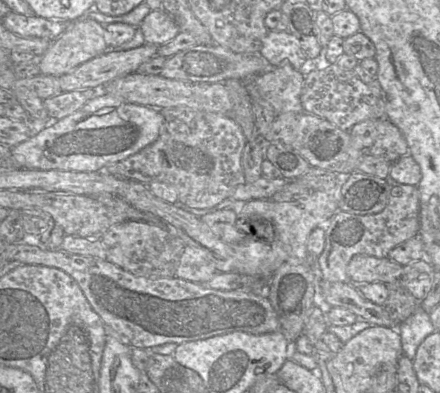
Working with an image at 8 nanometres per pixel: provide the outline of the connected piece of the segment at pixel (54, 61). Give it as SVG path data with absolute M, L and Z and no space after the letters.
M85 16L71 22L68 29L38 57L40 73L60 77L107 49L105 26Z

